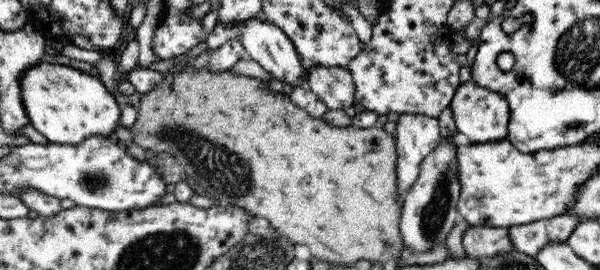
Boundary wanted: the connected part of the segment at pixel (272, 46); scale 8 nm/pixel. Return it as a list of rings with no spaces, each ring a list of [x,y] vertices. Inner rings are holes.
[[[259,17],[248,18],[236,22],[234,25],[221,25],[217,21],[213,31],[208,34],[206,43],[209,49],[215,49],[233,38],[238,38],[244,46],[245,53],[272,74],[276,80],[283,82],[288,89],[307,85],[306,68],[299,61],[299,53],[297,53],[295,45],[276,24],[265,19],[261,20]]]

